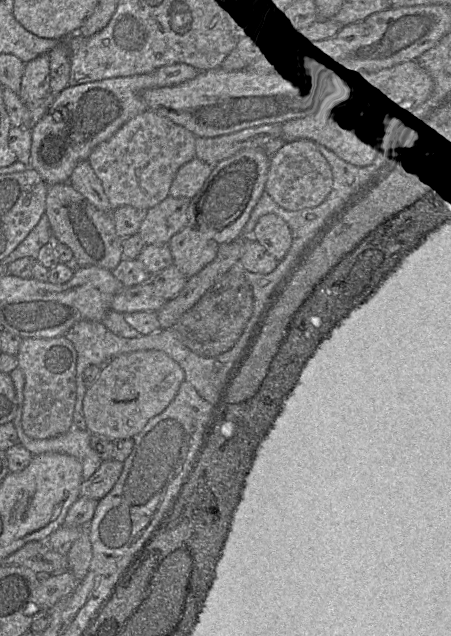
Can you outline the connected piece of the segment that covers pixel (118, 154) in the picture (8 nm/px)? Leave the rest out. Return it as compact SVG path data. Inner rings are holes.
M145 110L96 146L88 161L102 183L111 209L128 205L148 210L169 196L178 169L195 158L196 138L167 117Z

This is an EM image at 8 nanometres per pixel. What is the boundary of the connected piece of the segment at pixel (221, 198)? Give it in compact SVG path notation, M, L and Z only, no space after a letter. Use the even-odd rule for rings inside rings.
M262 147L239 150L218 162L202 188L190 199L185 226L167 243L173 265L187 278L209 264L221 245L241 237L252 210L265 190L271 157Z

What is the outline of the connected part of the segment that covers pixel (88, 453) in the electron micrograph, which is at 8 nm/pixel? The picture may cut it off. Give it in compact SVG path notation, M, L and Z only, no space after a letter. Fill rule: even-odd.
M18 367L13 369L9 375L15 388L17 410L12 422L16 428L19 443L32 455L53 452L73 456L82 465L83 480L90 478L103 462L90 445L91 433L87 429L78 429L72 426L67 432L52 438L34 439L27 436L21 424L25 378Z

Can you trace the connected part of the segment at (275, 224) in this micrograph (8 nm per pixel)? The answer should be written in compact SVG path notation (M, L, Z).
M274 213L265 214L258 219L252 236L278 260L287 253L292 241L288 224Z

